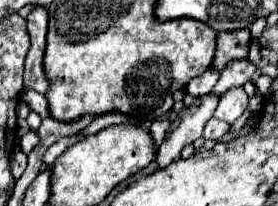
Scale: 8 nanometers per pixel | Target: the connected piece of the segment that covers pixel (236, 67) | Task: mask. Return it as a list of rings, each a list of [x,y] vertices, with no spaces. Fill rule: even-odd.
[[[234,60],[232,64],[228,64],[222,72],[220,72],[220,80],[216,82],[212,94],[214,96],[222,96],[226,90],[236,88],[236,86],[244,86],[246,82],[252,80],[252,76],[256,74],[256,66],[250,60]]]

